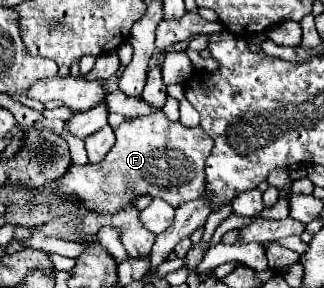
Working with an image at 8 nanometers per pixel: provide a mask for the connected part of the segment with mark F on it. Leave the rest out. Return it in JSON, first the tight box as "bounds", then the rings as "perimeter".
{"bounds":[50,112,212,214],"perimeter":[[[158,112],[152,116],[142,116],[136,120],[122,122],[114,130],[114,134],[118,138],[116,138],[116,144],[112,146],[112,150],[106,154],[106,158],[98,164],[86,164],[86,166],[72,164],[70,170],[58,180],[56,188],[50,190],[54,198],[66,198],[88,212],[116,214],[124,206],[136,202],[144,194],[148,194],[150,198],[162,198],[172,208],[178,208],[180,204],[196,200],[206,192],[204,162],[212,150],[212,138],[208,138],[208,134],[204,134],[204,130],[200,130],[200,126],[184,128],[180,122],[168,122],[166,116],[162,112]]]}

